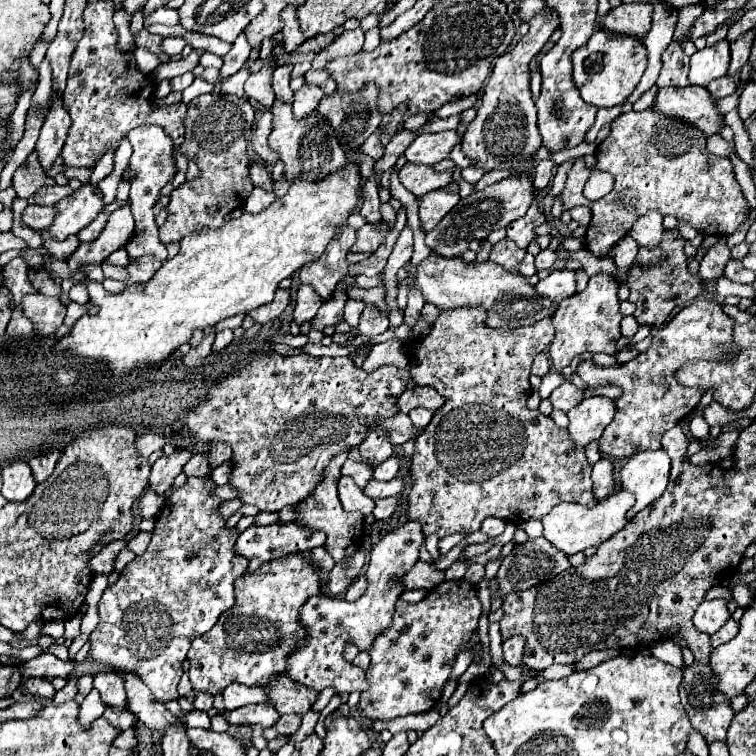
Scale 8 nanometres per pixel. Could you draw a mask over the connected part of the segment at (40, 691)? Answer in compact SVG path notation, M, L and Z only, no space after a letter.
M35 680L34 681L34 692L33 695L37 695L40 697L44 697L47 699L50 699L54 696L56 693L56 690L54 689L51 682L48 682L47 680Z

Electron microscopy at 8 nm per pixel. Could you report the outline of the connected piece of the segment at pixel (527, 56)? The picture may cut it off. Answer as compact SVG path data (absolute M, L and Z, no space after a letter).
M543 13L533 17L529 23L529 33L521 37L503 57L495 59L493 73L485 85L481 105L477 107L477 117L469 123L463 135L463 153L473 161L477 169L485 173L495 169L511 169L515 175L533 173L535 151L541 147L541 135L537 129L537 107L531 99L529 89L529 61L541 51L551 33L559 27L557 13Z

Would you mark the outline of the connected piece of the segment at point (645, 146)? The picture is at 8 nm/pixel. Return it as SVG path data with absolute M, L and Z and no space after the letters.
M653 109L643 113L629 111L613 121L609 137L599 145L597 169L609 171L615 177L613 191L599 201L587 201L583 197L583 185L589 179L589 167L583 167L581 159L577 159L569 171L563 189L563 203L567 209L575 205L587 205L591 209L585 247L595 257L607 255L611 247L631 231L633 223L651 209L657 209L661 215L673 215L703 235L717 237L735 233L749 217L749 207L735 181L731 161L709 153L705 135L693 125L685 127L685 121L663 117L653 113Z

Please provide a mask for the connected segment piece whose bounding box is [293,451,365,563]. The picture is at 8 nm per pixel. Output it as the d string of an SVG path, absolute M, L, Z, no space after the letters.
M349 451L345 453L339 453L335 455L325 471L323 471L323 479L317 483L315 491L305 497L301 503L297 503L293 509L297 513L297 519L295 523L305 527L305 529L315 529L315 531L323 531L327 535L327 541L325 541L325 549L327 553L335 559L335 563L343 563L347 561L363 543L363 537L365 537L365 515L363 513L349 513L343 509L341 501L339 501L339 495L337 495L337 477L339 477L339 469L343 465L343 461L347 461L349 457Z

